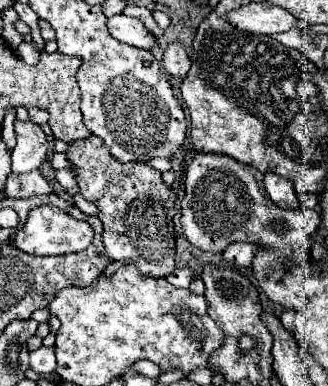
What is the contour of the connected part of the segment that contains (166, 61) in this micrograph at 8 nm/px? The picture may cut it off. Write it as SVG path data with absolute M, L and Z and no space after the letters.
M182 42L168 44L168 48L164 50L164 56L162 56L162 66L170 76L176 76L176 78L182 78L190 70L190 60L188 60L188 54L186 54Z

